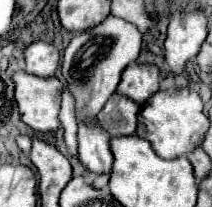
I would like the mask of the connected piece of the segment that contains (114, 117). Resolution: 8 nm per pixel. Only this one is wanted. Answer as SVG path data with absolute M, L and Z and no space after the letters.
M114 93L98 113L98 119L102 125L106 125L106 129L110 129L112 135L134 135L138 125L138 111L138 103Z

